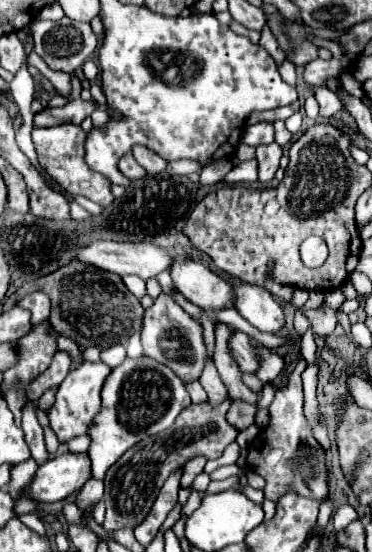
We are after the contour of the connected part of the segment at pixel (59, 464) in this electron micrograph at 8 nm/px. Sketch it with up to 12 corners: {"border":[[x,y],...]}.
{"border":[[63,450],[39,466],[25,494],[59,502],[81,490],[87,454]]}

